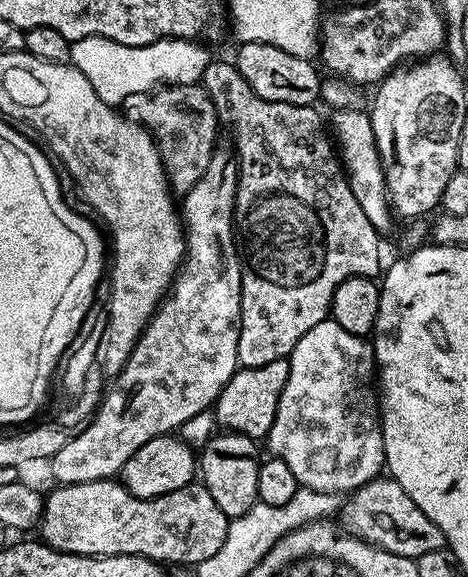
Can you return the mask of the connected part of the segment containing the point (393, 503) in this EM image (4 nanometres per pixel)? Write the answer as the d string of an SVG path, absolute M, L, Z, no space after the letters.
M377 478L363 484L347 497L344 509L338 517L343 531L350 536L357 536L367 544L375 544L377 548L393 552L399 556L418 558L422 554L430 554L434 550L444 548L446 541L442 530L434 526L418 506L414 506L414 498L398 486L391 478Z

